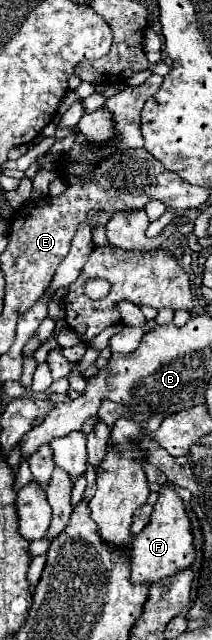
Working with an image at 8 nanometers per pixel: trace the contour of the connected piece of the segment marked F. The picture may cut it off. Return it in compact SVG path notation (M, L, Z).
M165 482L159 490L159 500L153 506L153 516L147 528L133 538L133 554L131 554L131 580L133 582L159 582L167 580L175 572L187 568L195 560L195 544L193 544L193 528L183 506L181 496L173 490L169 482Z

